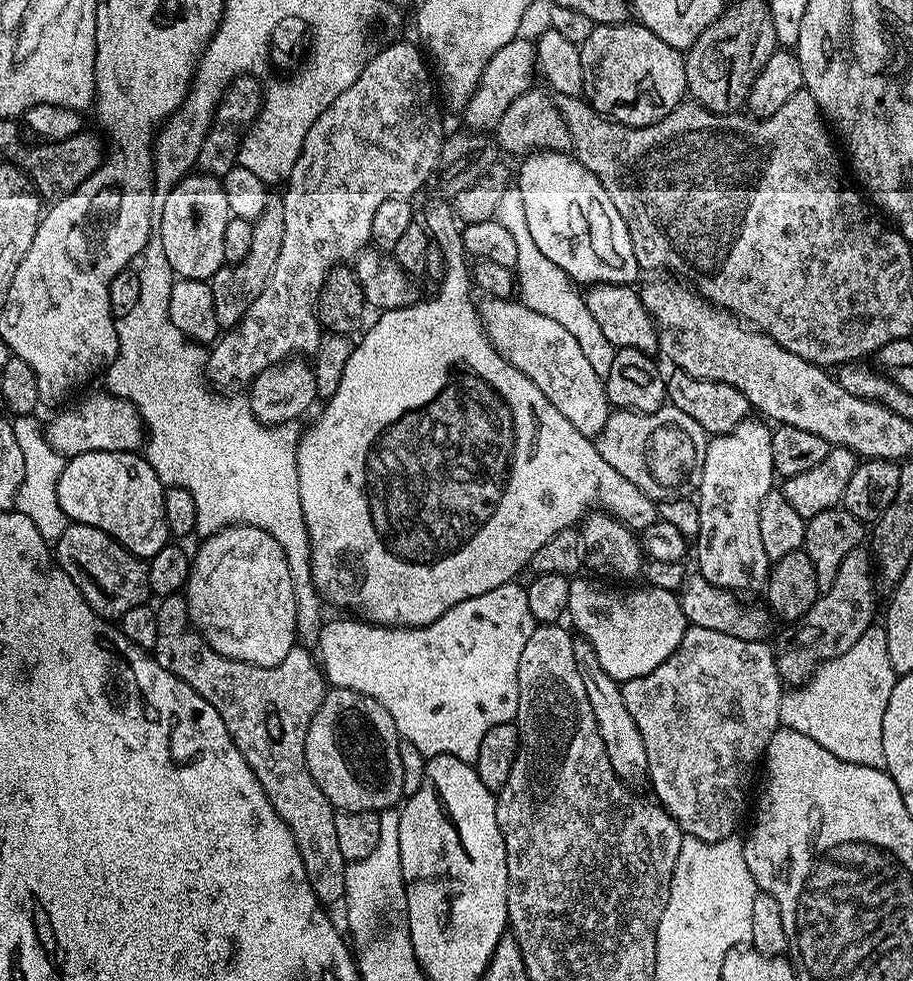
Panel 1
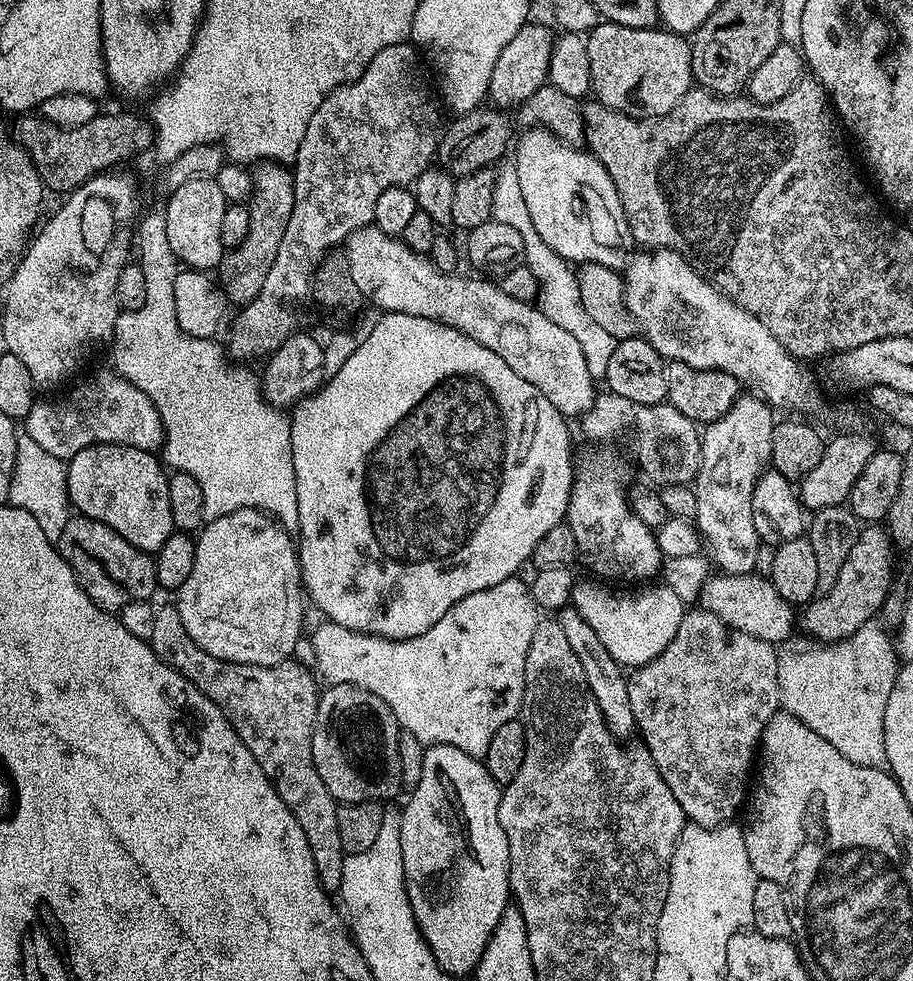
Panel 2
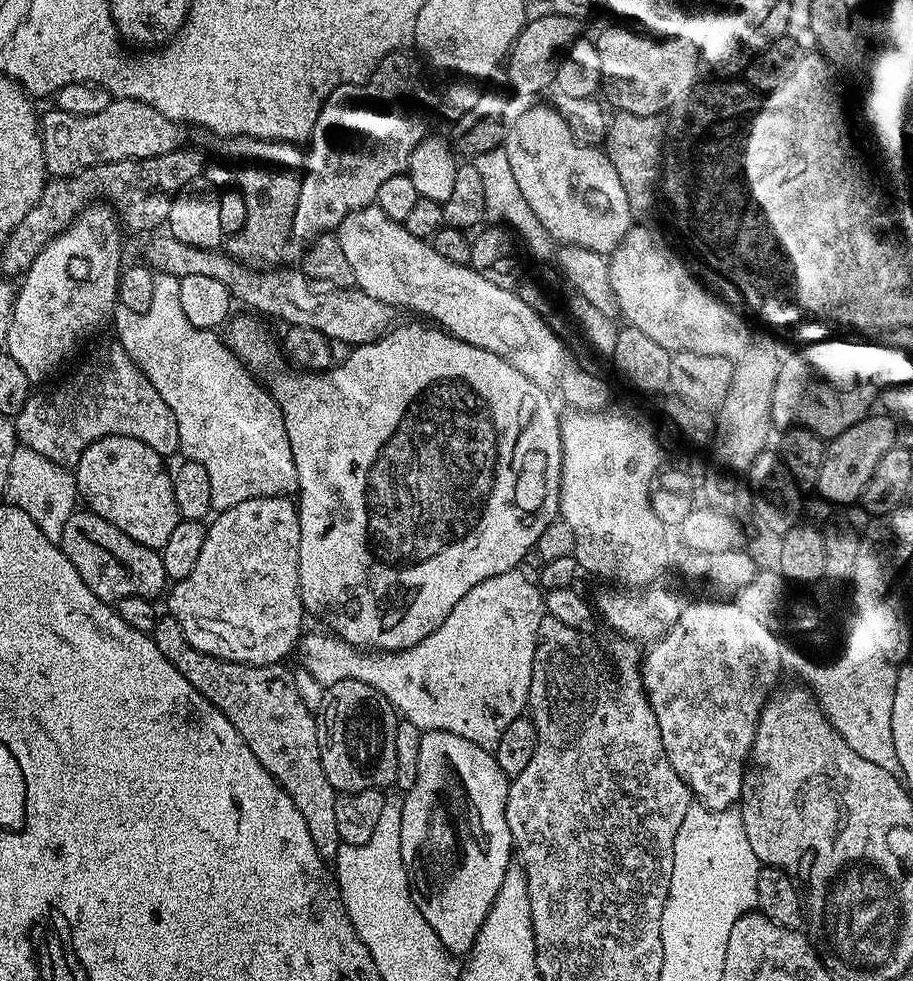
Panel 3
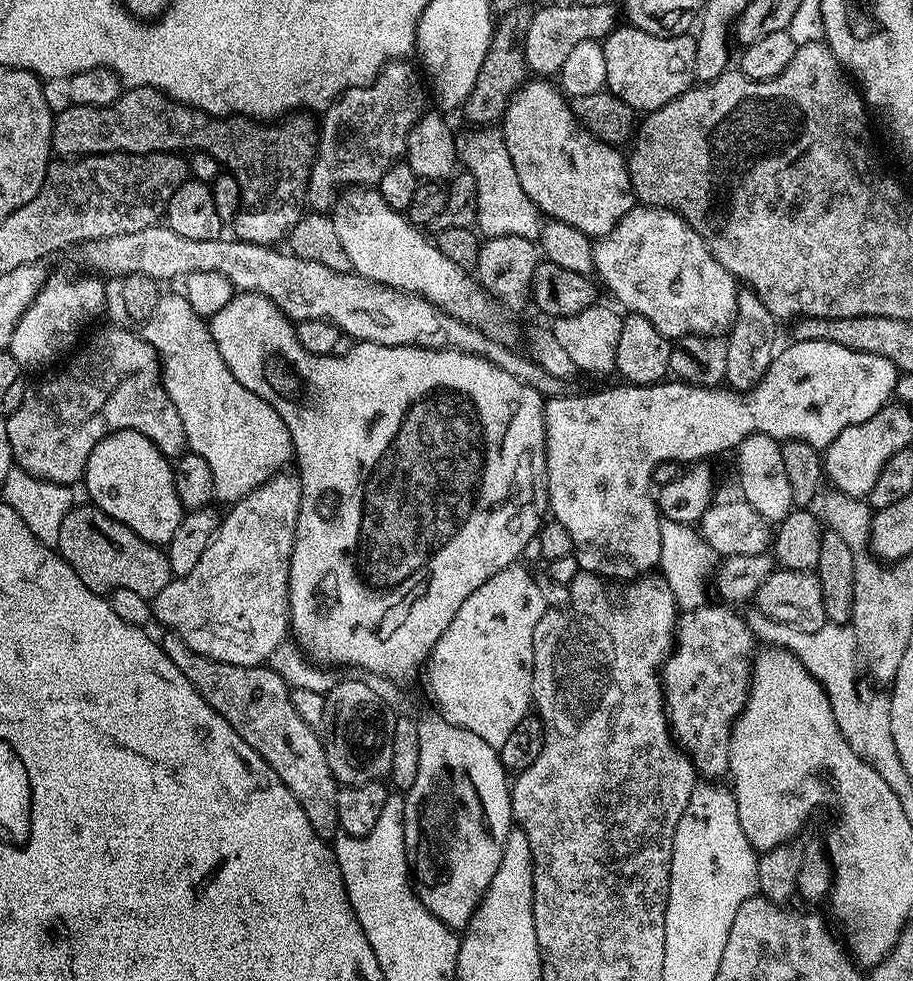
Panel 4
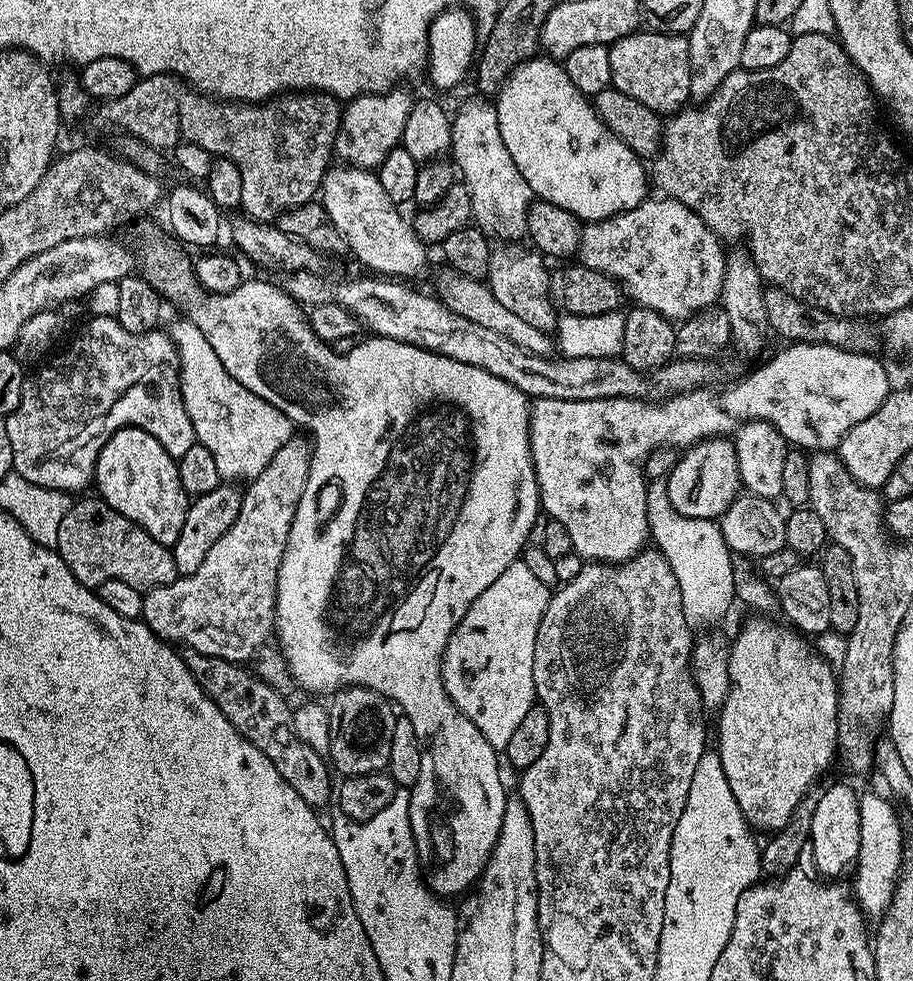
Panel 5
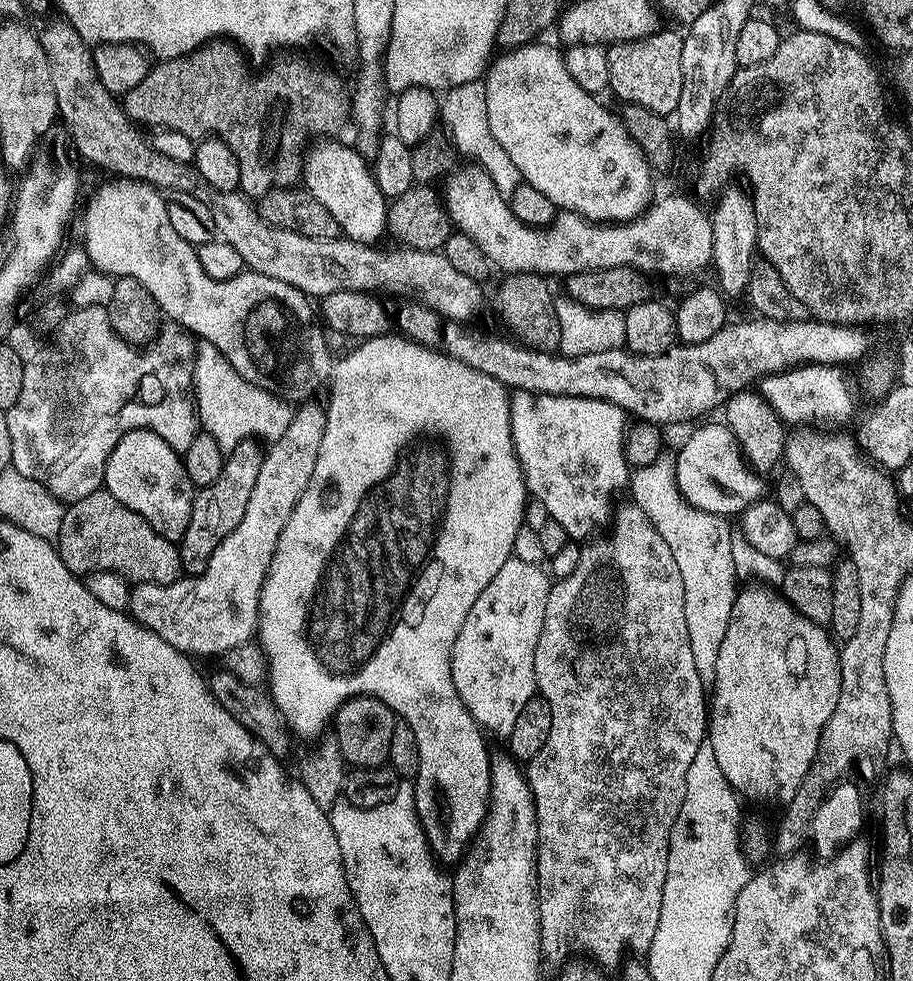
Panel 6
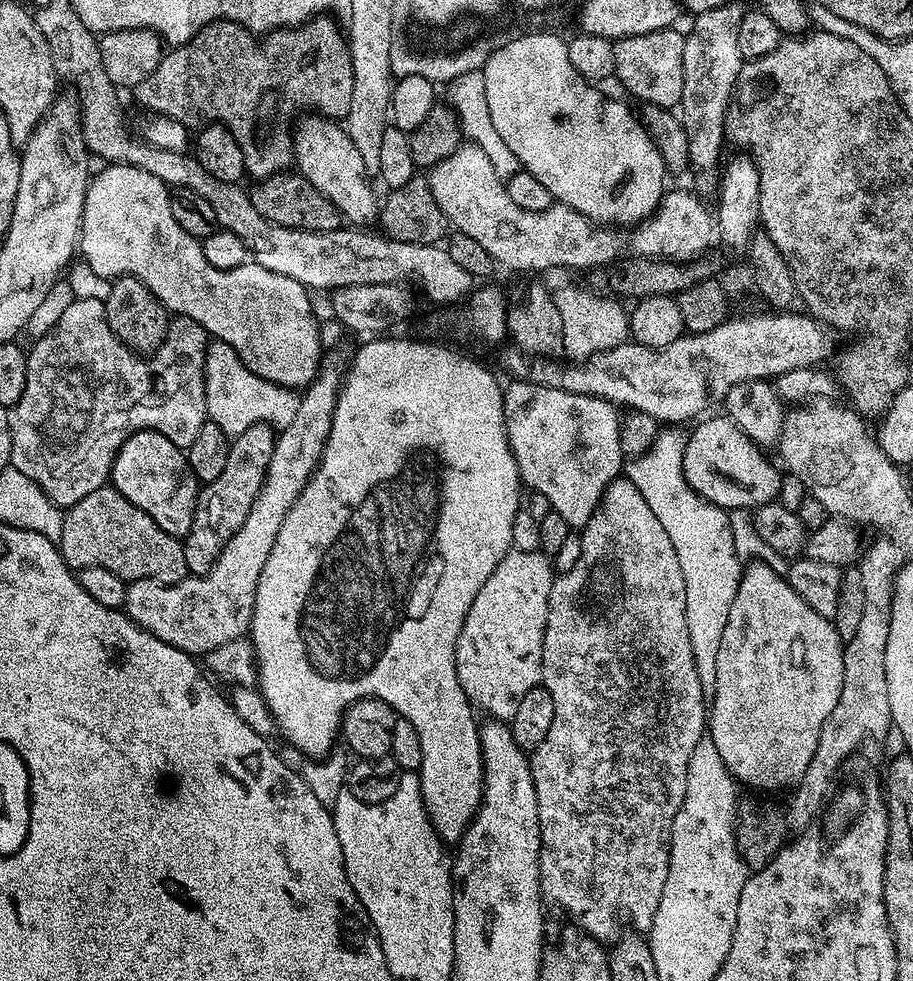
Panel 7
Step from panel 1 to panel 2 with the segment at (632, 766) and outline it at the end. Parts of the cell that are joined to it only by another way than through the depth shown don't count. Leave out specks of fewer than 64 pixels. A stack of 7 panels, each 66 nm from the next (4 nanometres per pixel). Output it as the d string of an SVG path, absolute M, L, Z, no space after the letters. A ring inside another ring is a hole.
M567 607L557 611L556 621L563 637L570 645L570 650L578 657L578 662L582 665L583 673L586 674L587 686L591 699L598 702L600 713L607 723L608 731L619 740L632 735L636 730L636 719L630 709L628 679L623 667L610 656L606 646L598 640L598 634L594 633L585 619L578 614L576 608Z

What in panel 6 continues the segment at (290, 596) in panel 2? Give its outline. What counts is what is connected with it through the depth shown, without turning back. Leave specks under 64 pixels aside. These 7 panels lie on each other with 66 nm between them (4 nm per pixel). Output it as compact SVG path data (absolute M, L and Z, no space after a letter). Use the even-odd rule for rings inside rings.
M316 402L303 403L293 411L290 426L263 453L242 522L222 538L206 570L197 576L185 575L173 584L135 585L128 607L132 619L154 630L170 646L196 658L216 656L219 652L235 653L257 635L262 586L278 538L282 538L282 530L290 522L298 498L310 486L310 474L314 474L314 462L318 462L318 449L326 430L324 414L325 409Z

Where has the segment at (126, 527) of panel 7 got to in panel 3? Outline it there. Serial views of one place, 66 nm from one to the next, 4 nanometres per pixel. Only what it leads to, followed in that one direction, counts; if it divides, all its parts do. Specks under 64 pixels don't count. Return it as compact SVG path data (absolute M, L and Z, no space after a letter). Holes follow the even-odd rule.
M73 512L66 521L66 526L62 526L62 538L58 543L66 558L70 558L74 570L78 570L82 582L86 582L86 586L90 586L90 590L100 600L115 602L122 598L137 596L155 601L156 595L160 591L163 593L169 583L157 549L134 542L134 538L122 534L118 526L110 526L106 518L93 512Z

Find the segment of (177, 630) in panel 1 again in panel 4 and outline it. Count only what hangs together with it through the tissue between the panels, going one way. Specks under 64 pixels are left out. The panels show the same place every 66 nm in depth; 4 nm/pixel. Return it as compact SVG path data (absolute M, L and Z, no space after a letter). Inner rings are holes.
M168 634L165 637L165 640L162 640L162 647L170 658L170 662L174 662L174 666L178 666L178 670L182 670L182 674L186 674L186 678L196 687L198 694L202 694L204 701L215 712L222 714L222 718L226 718L226 722L230 722L230 726L234 726L234 730L239 736L268 763L270 770L274 770L274 774L278 774L278 778L282 778L282 782L290 790L290 794L294 794L294 798L298 798L298 806L302 806L306 818L310 818L310 826L314 826L314 830L325 842L331 841L337 835L340 826L338 822L340 788L332 776L330 762L326 762L326 750L321 733L317 729L315 732L304 721L303 714L296 709L296 704L292 701L293 693L285 684L284 679L267 666L247 668L237 664L218 662L208 656L198 654L190 646L186 646L186 642L178 635Z

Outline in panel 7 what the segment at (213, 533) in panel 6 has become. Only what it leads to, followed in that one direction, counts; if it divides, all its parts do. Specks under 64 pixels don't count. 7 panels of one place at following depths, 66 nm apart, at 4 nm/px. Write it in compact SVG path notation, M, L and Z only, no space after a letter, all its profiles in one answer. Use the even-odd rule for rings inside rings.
M255 424L228 445L226 467L214 482L199 489L194 510L194 522L182 543L186 554L186 566L193 576L204 576L214 566L222 554L226 542L246 522L254 498L264 486L264 475L270 462L272 448L276 445L276 436L271 424Z

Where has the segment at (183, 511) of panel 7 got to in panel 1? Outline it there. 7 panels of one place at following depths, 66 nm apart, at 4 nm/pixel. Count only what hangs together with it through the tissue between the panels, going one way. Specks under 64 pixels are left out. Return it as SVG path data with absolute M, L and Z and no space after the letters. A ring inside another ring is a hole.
M83 452L71 457L64 465L62 478L58 478L58 506L62 506L71 523L94 526L110 534L127 552L147 562L170 542L164 505L165 487L147 458L136 452Z

